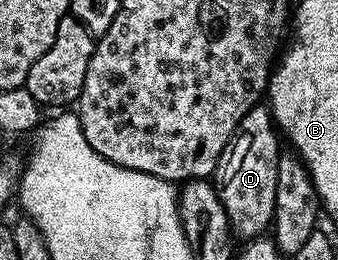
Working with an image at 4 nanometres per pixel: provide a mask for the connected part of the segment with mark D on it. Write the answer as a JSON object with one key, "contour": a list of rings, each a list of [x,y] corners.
{"contour":[[[257,104],[241,120],[231,142],[219,157],[213,185],[229,216],[232,235],[254,240],[268,233],[275,216],[277,200],[277,164],[281,153],[280,135],[266,105]]]}

